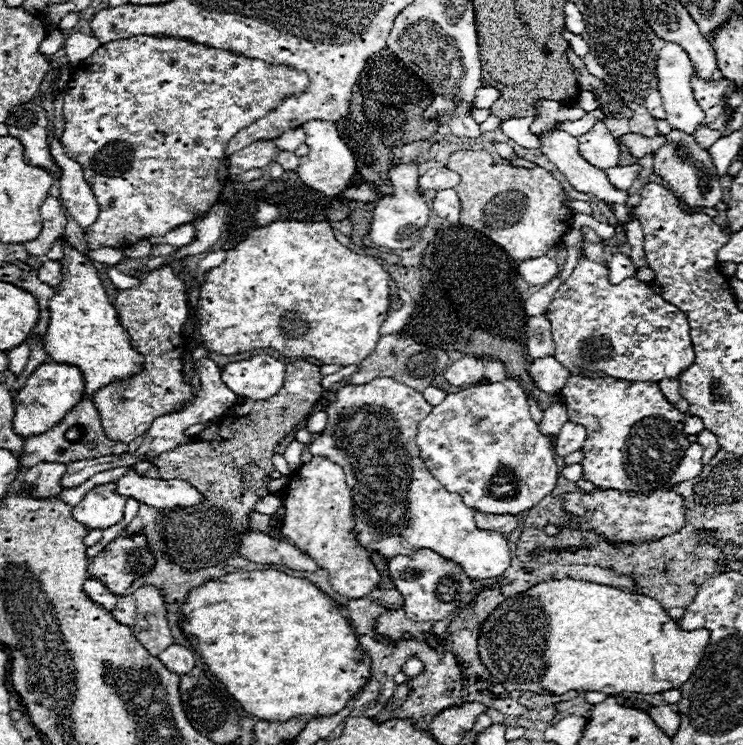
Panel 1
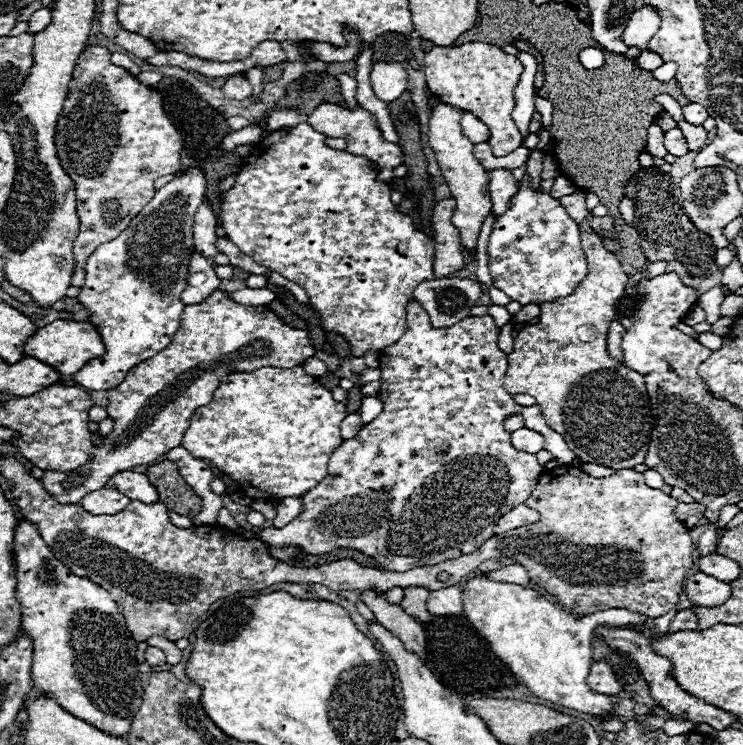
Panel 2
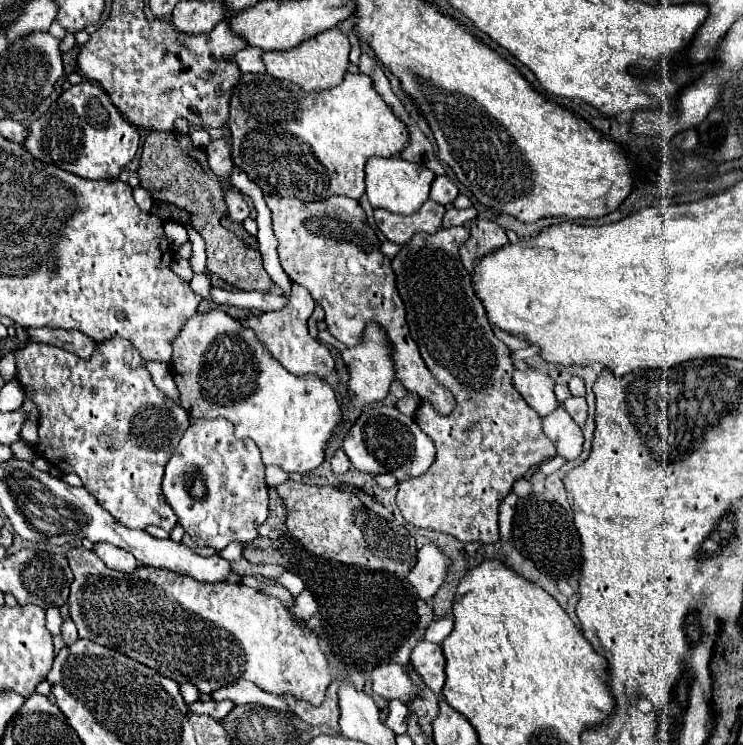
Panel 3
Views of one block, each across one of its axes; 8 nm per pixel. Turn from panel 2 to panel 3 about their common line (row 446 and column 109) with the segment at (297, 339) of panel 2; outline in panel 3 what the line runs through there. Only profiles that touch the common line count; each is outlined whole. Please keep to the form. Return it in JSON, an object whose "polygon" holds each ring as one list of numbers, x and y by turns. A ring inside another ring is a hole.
{"polygon":[[84,80,66,90,46,114,32,122,24,148,46,164,54,164,82,178,104,180,106,176,116,178,122,166,134,158,138,140,138,132,122,118,108,94,100,86]]}

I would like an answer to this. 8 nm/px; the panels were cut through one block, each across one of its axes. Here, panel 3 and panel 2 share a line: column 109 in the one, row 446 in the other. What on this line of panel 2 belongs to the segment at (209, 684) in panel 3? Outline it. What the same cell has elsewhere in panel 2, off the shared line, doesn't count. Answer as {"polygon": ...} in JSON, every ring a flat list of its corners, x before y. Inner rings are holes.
{"polygon":[[582,232,580,239,588,262,586,280,582,280,582,284,578,284,578,288,574,288,570,296,540,304,538,324,524,326,516,334,514,352,508,354,510,364,504,376,504,388,510,394,534,396,536,404,542,408,542,416,546,418,546,424,550,424,550,428,554,428,554,432,558,432,566,440,568,448,576,452,582,462,600,464,614,470,632,468,636,464,642,464,646,458,650,430,652,430,650,402,644,386,644,376,626,368,618,360,612,360,606,352,606,332,610,328,610,322,614,320,616,302,624,294,628,276,622,272,616,254,604,248,600,236]]}

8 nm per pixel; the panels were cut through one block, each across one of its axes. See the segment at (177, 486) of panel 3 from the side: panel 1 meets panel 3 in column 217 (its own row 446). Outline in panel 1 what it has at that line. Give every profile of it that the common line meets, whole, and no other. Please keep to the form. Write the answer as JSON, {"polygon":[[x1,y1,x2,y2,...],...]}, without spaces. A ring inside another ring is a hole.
{"polygon":[[506,378,496,384,470,386,456,394,448,394,418,426,416,444,426,468,430,468,430,472,442,480,450,492,458,492,464,498,464,504,482,512,506,512,518,516,536,506,556,486,558,466,554,448,530,418,526,394,514,378]]}

